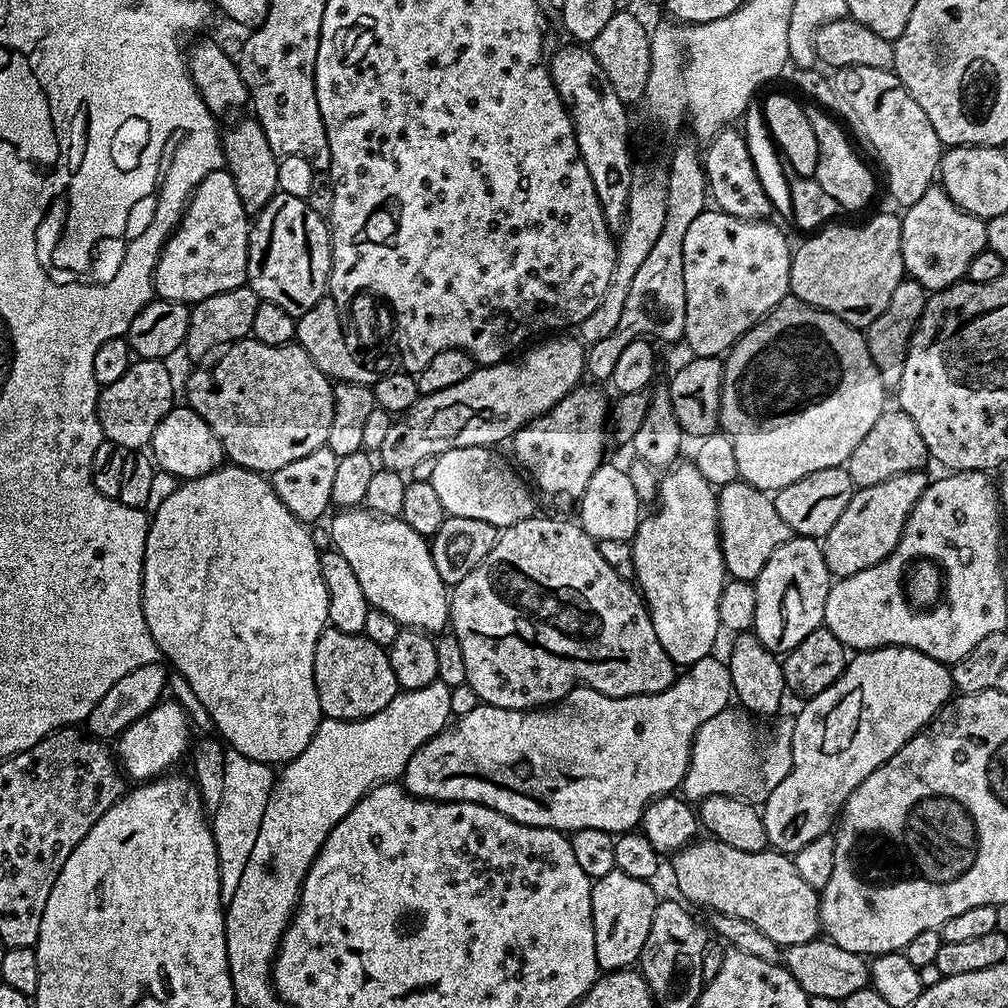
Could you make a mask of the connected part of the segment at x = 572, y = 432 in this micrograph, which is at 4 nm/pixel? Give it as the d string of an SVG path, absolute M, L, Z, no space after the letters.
M577 386L572 389L571 392L566 394L566 398L562 398L556 405L550 409L546 414L537 416L535 420L531 420L525 428L520 428L516 435L512 437L510 441L510 447L512 447L512 452L516 455L515 463L528 471L526 473L527 479L531 481L533 485L537 488L540 487L542 491L548 496L565 496L566 499L572 500L572 502L579 501L580 495L586 490L586 486L590 486L590 478L594 478L594 472L598 470L601 464L605 463L606 456L604 456L604 432L606 436L606 425L610 420L610 400L609 397L604 397L602 393L596 388L584 388L585 386Z

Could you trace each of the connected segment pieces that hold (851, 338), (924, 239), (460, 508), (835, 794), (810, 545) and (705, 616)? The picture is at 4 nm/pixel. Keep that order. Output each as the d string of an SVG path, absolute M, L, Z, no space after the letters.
M786 298L773 312L761 318L741 340L737 340L723 357L724 377L720 391L720 423L719 427L734 442L734 454L738 461L740 479L750 486L760 488L769 494L775 494L780 488L790 486L790 482L798 482L798 478L806 478L806 474L814 474L814 470L839 468L850 458L854 446L866 438L870 426L878 422L878 418L886 410L884 396L886 389L882 386L882 378L878 378L878 370L870 358L868 341L865 333L858 328L852 328L846 322L839 320L834 314L823 312L820 308L811 308L795 298Z
M943 186L928 188L918 202L903 209L900 237L905 273L929 293L961 283L968 275L970 262L988 246L985 221L957 206Z
M466 446L444 451L436 457L430 482L448 516L478 518L503 530L535 515L529 483L522 476L520 478L517 469L497 452L490 446Z
M887 647L870 648L866 652L856 652L849 659L848 665L844 668L844 673L830 686L826 686L826 690L822 690L822 694L807 697L803 701L804 709L797 714L796 720L791 721L792 765L790 766L790 774L786 774L786 778L782 778L782 782L778 782L778 786L774 786L774 790L762 804L762 815L769 845L777 852L795 854L798 850L802 850L802 846L810 846L810 842L814 842L814 838L829 835L830 829L837 823L844 803L848 801L850 794L854 794L854 790L858 786L862 786L862 782L866 782L866 778L870 778L870 774L874 774L874 770L878 770L878 766L882 766L882 762L886 762L893 756L910 737L916 735L921 728L925 728L932 721L932 717L948 703L953 692L954 685L949 665L939 664L934 658L930 658L918 650Z
M793 535L762 566L760 577L754 581L758 606L754 606L752 628L766 650L786 654L824 622L826 598L834 577L828 571L823 547L813 537Z
M695 462L684 463L677 463L659 477L658 507L655 509L657 512L641 519L636 535L630 541L633 566L636 568L634 580L644 603L648 606L654 634L658 634L662 650L666 650L668 657L677 666L691 666L694 662L713 655L712 647L716 644L716 635L721 635L722 632L718 618L718 598L722 594L726 579L720 549L717 489L713 488L710 482L706 482L702 474L698 474Z

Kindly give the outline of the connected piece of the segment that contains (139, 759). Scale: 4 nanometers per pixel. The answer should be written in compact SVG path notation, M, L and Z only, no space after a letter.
M165 699L153 706L148 713L142 714L123 733L114 744L114 752L118 763L133 781L143 782L154 780L157 776L165 775L180 759L187 757L190 752L190 739L188 740L188 716L184 708L174 701Z

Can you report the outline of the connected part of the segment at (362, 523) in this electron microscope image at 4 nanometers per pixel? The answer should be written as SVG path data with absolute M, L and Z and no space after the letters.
M363 507L346 508L335 513L332 520L332 544L335 551L350 562L358 583L362 585L362 594L366 594L369 605L390 614L390 618L397 620L405 628L419 628L429 634L440 634L449 627L450 617L448 605L450 603L449 585L442 582L438 570L434 570L434 558L429 541L419 536L402 518L378 516Z

